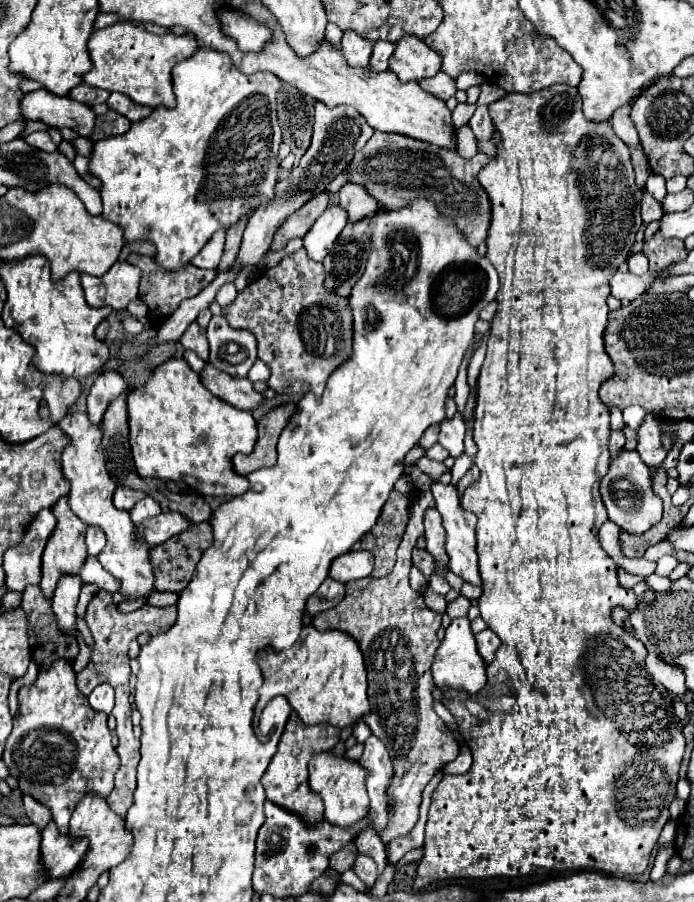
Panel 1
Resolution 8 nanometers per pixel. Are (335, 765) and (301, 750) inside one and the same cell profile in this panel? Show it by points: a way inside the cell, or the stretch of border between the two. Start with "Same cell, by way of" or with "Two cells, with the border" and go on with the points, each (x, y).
Two cells, with the border (323, 819), (324, 805), (322, 799), (318, 794), (312, 792), (311, 786), (308, 784), (309, 763), (312, 756), (317, 755), (317, 753), (332, 751)

